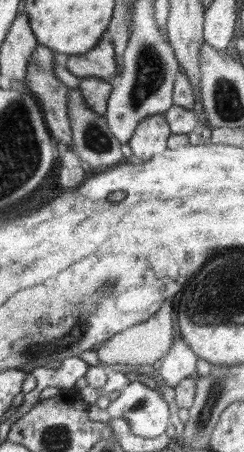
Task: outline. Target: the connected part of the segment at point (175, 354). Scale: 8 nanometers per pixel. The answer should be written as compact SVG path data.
M176 331L169 352L161 359L162 367L157 368L160 378L165 380L166 386L175 388L181 380L187 377L196 376L195 364L198 357L183 340L183 337Z

